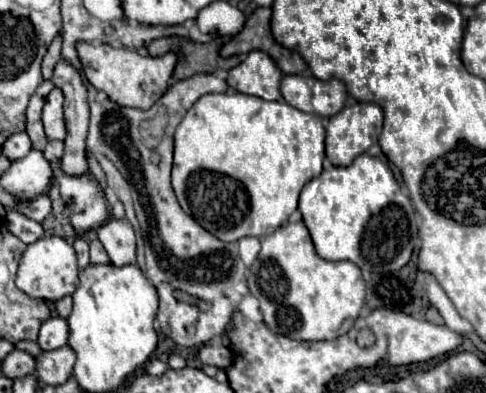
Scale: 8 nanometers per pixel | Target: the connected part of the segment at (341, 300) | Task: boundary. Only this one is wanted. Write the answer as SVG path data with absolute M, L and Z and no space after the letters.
M287 222L261 240L261 252L247 278L259 300L265 324L293 340L335 340L353 328L365 304L365 282L353 262L327 262L317 256L303 222Z

